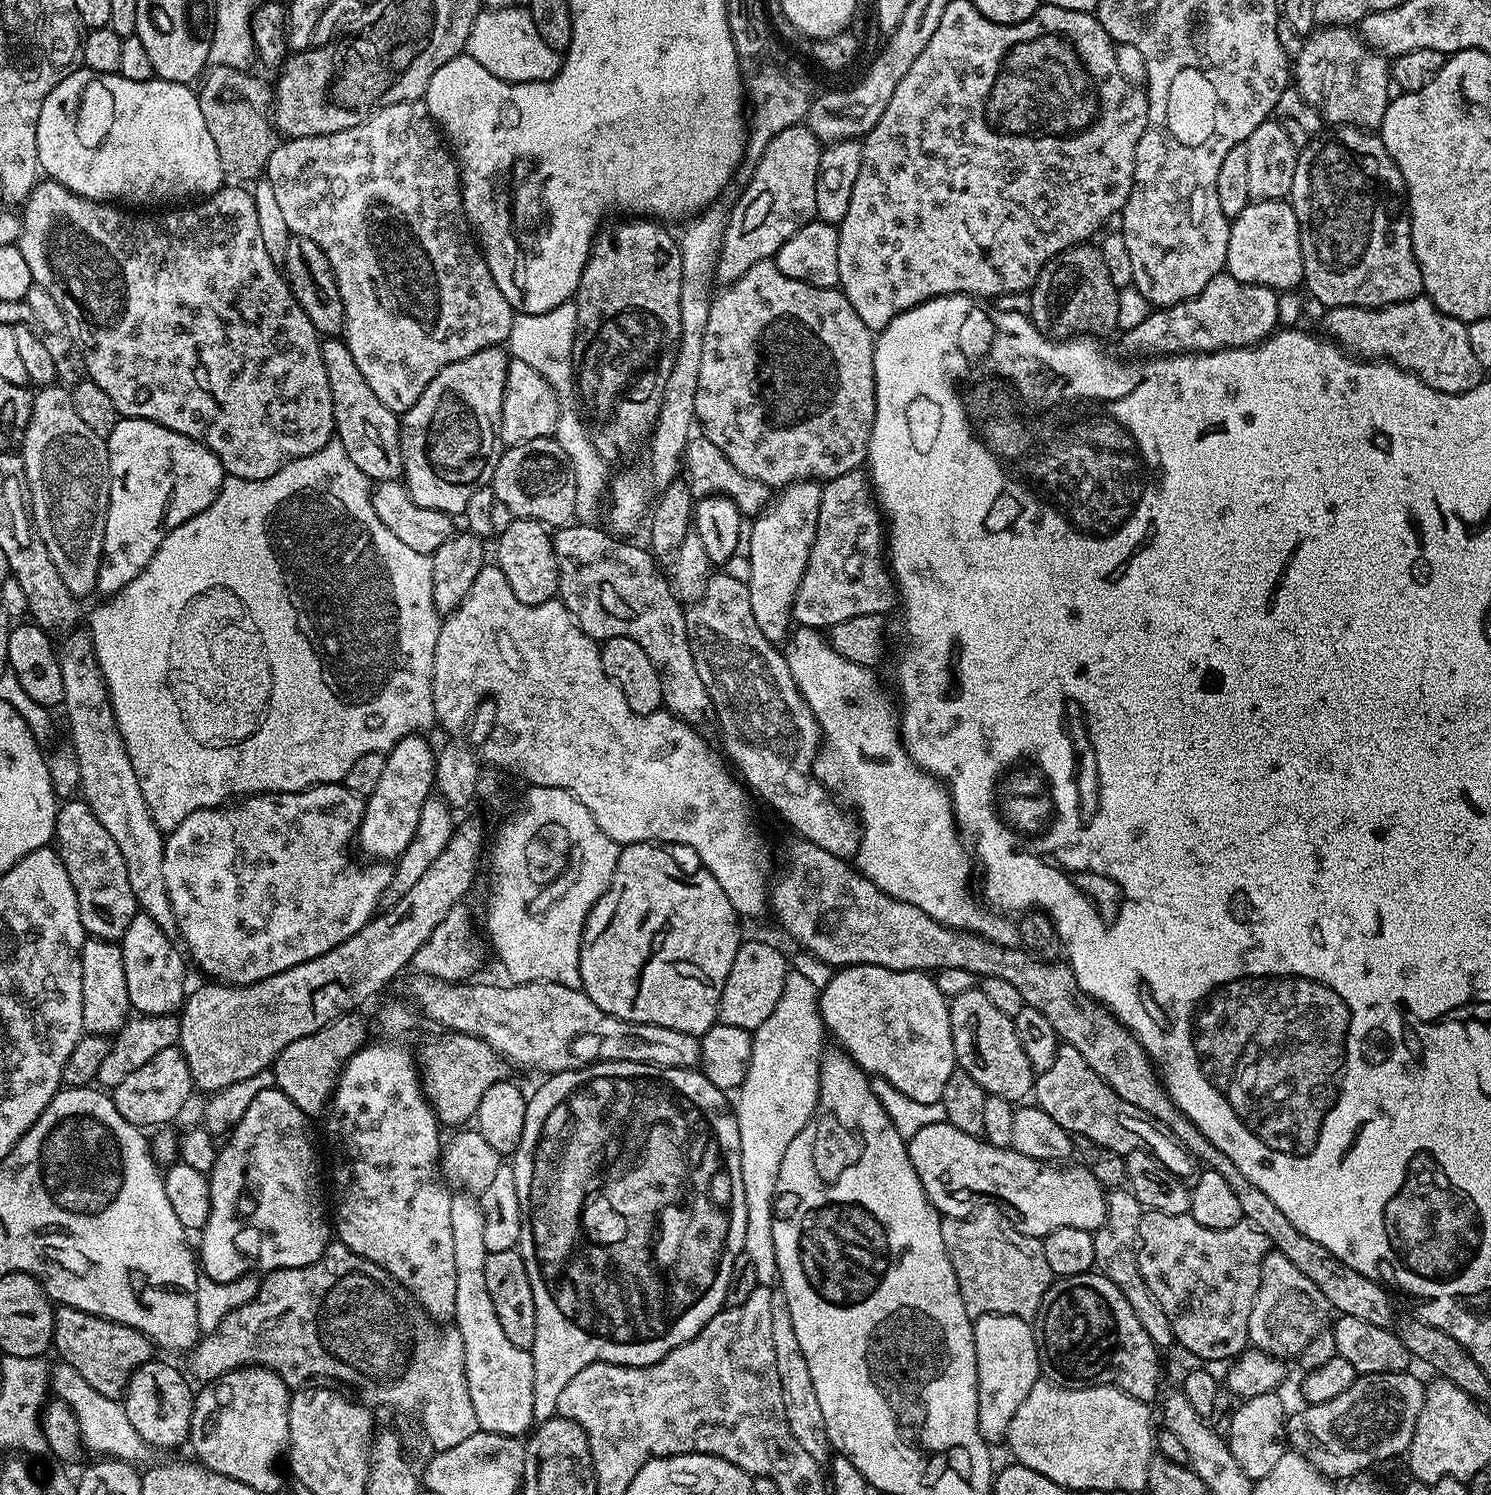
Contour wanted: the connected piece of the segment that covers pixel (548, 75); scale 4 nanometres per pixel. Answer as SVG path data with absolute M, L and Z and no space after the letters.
M524 6L481 10L470 30L466 52L474 58L474 62L486 66L490 74L509 84L552 80L560 73L562 63L561 53L542 42L542 34L538 34L538 26L534 26L534 18Z

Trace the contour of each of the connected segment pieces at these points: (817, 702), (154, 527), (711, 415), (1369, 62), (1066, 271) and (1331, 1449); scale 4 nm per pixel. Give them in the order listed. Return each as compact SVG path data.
M809 628L806 635L808 644L804 646L792 641L790 648L784 652L784 660L790 666L790 674L804 701L820 723L820 735L826 745L812 764L812 775L833 793L844 791L862 817L860 849L854 854L855 867L886 894L908 900L910 906L918 906L940 924L948 928L971 929L972 920L984 920L988 912L980 908L968 885L972 880L973 861L970 856L968 861L964 853L965 841L957 829L952 797L947 787L910 758L900 739L897 709L892 709L891 702L878 689L872 688L876 684L871 676L873 673L839 656L821 629Z
M117 419L114 430L106 438L106 443L110 502L109 512L106 514L104 554L96 579L96 592L115 594L130 582L134 582L138 574L142 574L142 570L154 558L154 550L162 546L162 538L166 538L170 530L182 526L182 522L194 518L194 514L202 514L202 510L206 510L206 506L210 506L210 502L218 498L226 473L222 462L206 445L186 438L152 420Z
M775 259L763 260L754 266L750 266L750 270L746 270L746 274L742 274L742 278L738 278L733 284L727 285L721 292L724 293L720 297L717 295L710 306L708 317L706 318L706 338L702 338L702 366L698 370L698 394L694 394L694 410L696 411L699 431L707 440L714 442L714 446L718 446L718 450L722 450L722 454L726 454L726 458L730 458L730 462L734 462L734 466L738 471L750 478L758 478L758 482L768 485L769 489L772 490L779 490L785 484L793 484L795 480L813 479L817 482L827 482L847 472L857 471L867 461L868 443L872 437L872 427L876 417L876 379L874 378L874 350L876 349L876 342L873 329L868 328L866 322L862 322L862 318L858 318L858 314L854 314L854 306L850 306L850 302L844 296L844 293L840 291L839 287L819 288L818 286L810 286L806 282L798 282L794 278L786 278L786 274L782 274L776 269Z
M1320 26L1305 39L1302 52L1294 57L1294 87L1320 111L1321 121L1332 126L1365 130L1379 129L1388 109L1390 64L1372 51L1348 26Z
M1092 242L1075 244L1050 258L1031 287L1031 296L1030 319L1049 338L1108 332L1120 316L1121 293L1110 282L1110 270L1106 270L1100 249Z
M1411 1371L1395 1372L1394 1374L1370 1374L1369 1376L1360 1374L1357 1375L1356 1381L1346 1389L1342 1394L1338 1394L1338 1398L1330 1398L1328 1402L1318 1402L1317 1404L1309 1404L1301 1407L1301 1412L1296 1412L1287 1417L1286 1420L1286 1440L1295 1451L1305 1456L1323 1476L1329 1478L1349 1478L1355 1476L1356 1473L1363 1473L1365 1470L1371 1469L1371 1464L1376 1464L1379 1460L1388 1460L1391 1456L1407 1453L1410 1442L1414 1438L1414 1426L1418 1422L1418 1414L1422 1414L1422 1402L1424 1401L1424 1390L1426 1387L1425 1381L1419 1380L1418 1377L1412 1376Z

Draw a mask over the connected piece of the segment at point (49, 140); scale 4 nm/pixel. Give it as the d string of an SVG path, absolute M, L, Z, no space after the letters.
M85 66L77 67L42 102L42 114L38 118L38 158L43 175L50 180L57 180L62 186L69 188L74 194L85 196L91 200L103 200L105 202L119 202L124 206L136 206L132 204L152 204L148 206L160 206L163 200L168 202L184 202L189 198L203 198L225 187L226 173L222 162L218 158L218 149L214 146L214 138L210 138L210 130L206 126L206 118L202 118L202 106L199 95L189 85L179 84L153 78L146 82L130 82L130 78L121 76L115 72L93 72Z

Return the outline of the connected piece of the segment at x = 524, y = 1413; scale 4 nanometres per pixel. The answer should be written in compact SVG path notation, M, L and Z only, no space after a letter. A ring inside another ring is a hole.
M464 1190L453 1195L450 1227L454 1233L454 1274L458 1277L458 1294L454 1294L454 1327L462 1334L466 1386L470 1386L474 1414L478 1414L481 1432L523 1437L536 1420L534 1362L529 1349L514 1346L514 1342L506 1338L498 1323L498 1314L494 1314L494 1302L490 1302L490 1290L486 1290L486 1258L489 1252L486 1250L484 1211L475 1195Z

